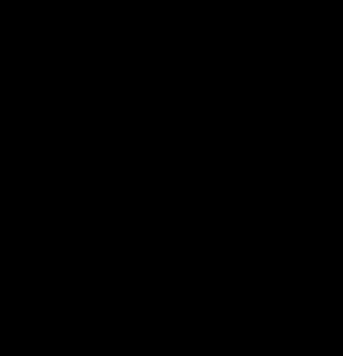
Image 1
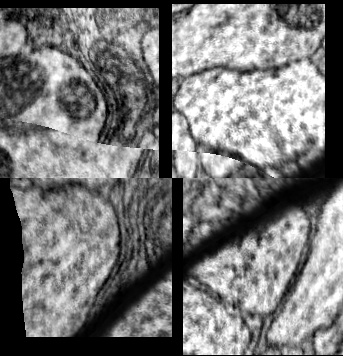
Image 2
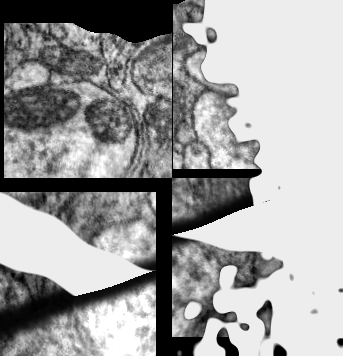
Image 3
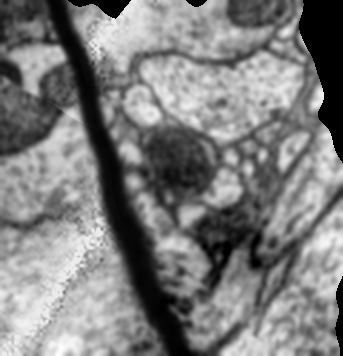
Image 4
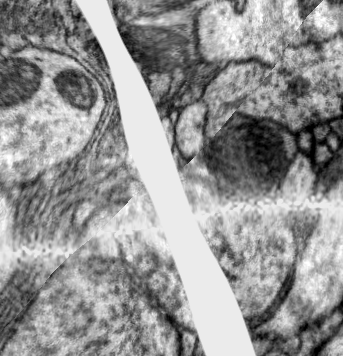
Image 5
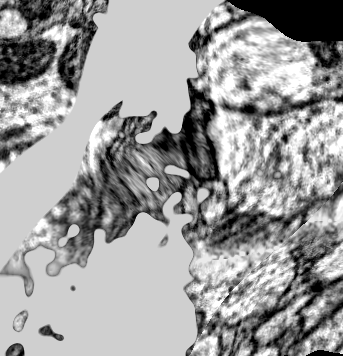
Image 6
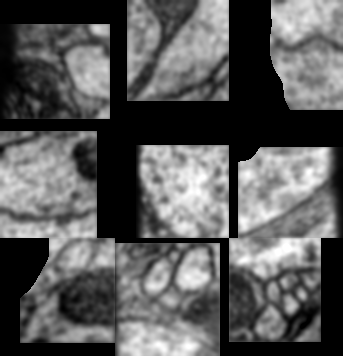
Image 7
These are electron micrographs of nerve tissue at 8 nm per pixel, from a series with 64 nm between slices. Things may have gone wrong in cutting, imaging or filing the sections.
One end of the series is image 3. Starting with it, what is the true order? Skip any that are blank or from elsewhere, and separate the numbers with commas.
3, 6, 7, 5, 2, 4

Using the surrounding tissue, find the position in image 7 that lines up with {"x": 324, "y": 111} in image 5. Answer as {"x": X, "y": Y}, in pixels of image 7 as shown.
{"x": 289, "y": 262}

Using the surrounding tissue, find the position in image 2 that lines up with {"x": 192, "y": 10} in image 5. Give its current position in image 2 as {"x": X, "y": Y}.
{"x": 141, "y": 37}

